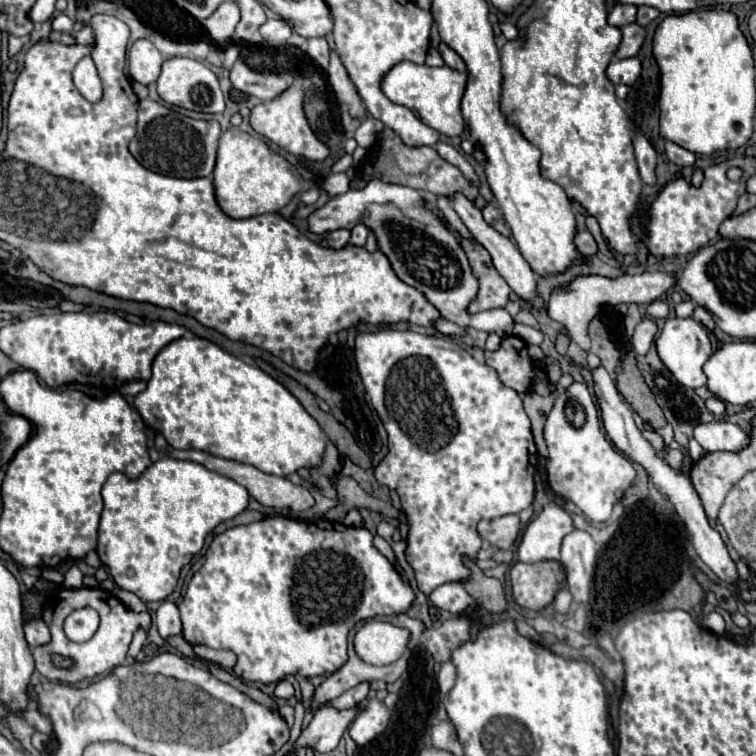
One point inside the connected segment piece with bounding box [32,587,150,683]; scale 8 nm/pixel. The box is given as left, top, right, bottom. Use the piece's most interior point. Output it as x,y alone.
107,648

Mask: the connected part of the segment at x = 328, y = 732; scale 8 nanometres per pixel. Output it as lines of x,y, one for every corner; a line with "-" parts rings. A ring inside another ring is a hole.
330,705
316,709
312,721
298,737
294,749
304,745
304,747
312,747
322,753
332,751
338,745
338,741
342,739
342,733
346,731
346,727
356,719
356,715
360,715
360,711
362,711
362,707
336,709

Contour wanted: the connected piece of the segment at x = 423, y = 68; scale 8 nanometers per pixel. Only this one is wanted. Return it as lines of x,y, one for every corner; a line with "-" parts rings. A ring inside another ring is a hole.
402,61
394,65
382,81
382,91
394,103
406,105
412,109
422,123
436,129
442,135
456,137
464,131
464,119
460,111
460,99
464,95
464,87
468,81
468,73
452,71
448,65
444,67
428,67
428,65
414,65
410,61

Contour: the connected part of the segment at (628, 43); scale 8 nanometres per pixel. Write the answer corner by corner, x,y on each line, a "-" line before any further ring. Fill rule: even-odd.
630,23
628,27
622,27
622,41
618,45
616,57
624,59
624,57
636,57
640,51
640,45
644,41
644,27

